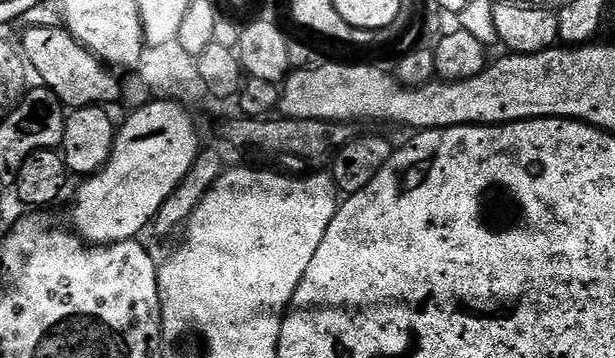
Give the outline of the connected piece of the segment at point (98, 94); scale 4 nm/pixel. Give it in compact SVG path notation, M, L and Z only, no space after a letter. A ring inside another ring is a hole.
M65 28L30 29L20 41L20 49L28 62L29 68L38 72L43 86L55 93L58 100L66 107L81 107L106 101L118 101L122 93L137 107L147 100L148 90L141 80L135 79L123 87L118 82L119 74L107 67L94 54L89 53ZM118 76L118 77L117 77Z

